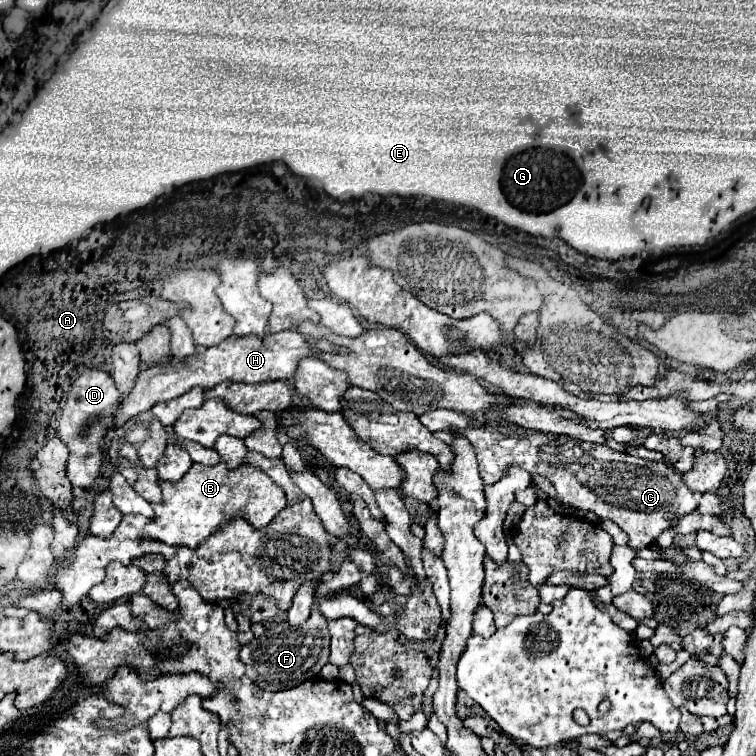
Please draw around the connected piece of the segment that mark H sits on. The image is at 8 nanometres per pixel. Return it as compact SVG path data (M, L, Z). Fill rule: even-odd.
M284 330L278 334L266 334L264 338L258 338L254 334L246 334L246 336L230 336L224 342L206 348L200 354L190 354L188 358L180 360L180 362L168 362L168 364L158 364L158 366L150 366L146 370L142 370L138 374L138 380L132 388L132 392L128 394L128 398L122 398L118 408L112 412L112 426L122 426L126 424L130 418L150 410L152 406L160 404L160 402L168 402L176 396L182 396L184 392L192 390L194 386L202 386L202 388L214 388L224 380L230 382L246 382L246 384L258 384L258 382L266 382L266 380L286 380L292 378L298 360L310 356L308 350L308 342L302 334L294 332L294 330Z

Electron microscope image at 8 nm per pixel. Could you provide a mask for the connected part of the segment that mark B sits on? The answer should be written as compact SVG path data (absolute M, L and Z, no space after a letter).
M224 462L216 466L192 464L192 468L178 482L160 480L162 502L152 504L154 518L146 524L140 538L158 540L168 546L188 546L196 548L208 536L222 528L222 522L232 518L244 518L256 528L268 526L272 518L284 508L284 492L258 468L240 466L228 470Z

